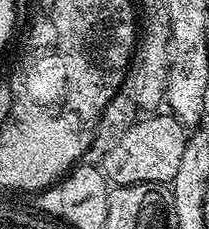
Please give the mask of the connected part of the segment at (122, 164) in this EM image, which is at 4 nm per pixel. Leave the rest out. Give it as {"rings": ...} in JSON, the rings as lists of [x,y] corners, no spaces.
{"rings":[[[150,116],[149,125],[133,124],[118,139],[115,147],[112,147],[111,151],[107,151],[99,165],[110,186],[142,184],[161,187],[175,179],[175,174],[179,171],[179,162],[183,160],[187,129],[176,117],[161,116]]]}

